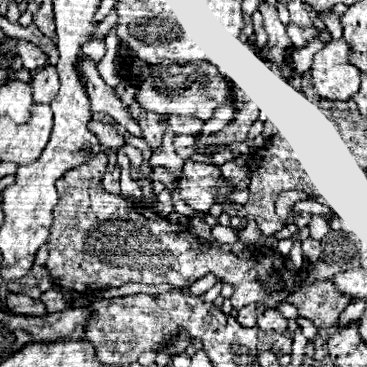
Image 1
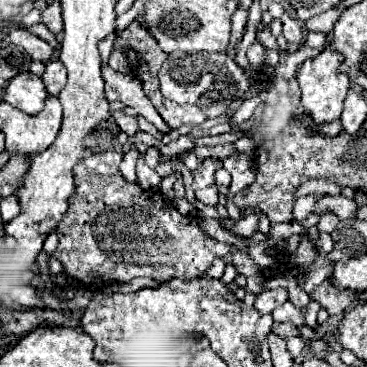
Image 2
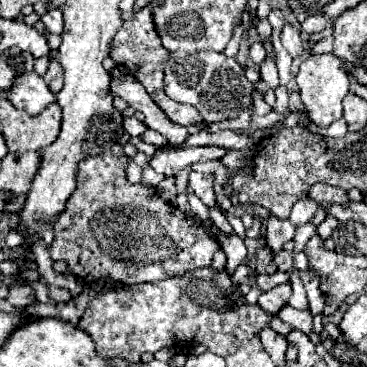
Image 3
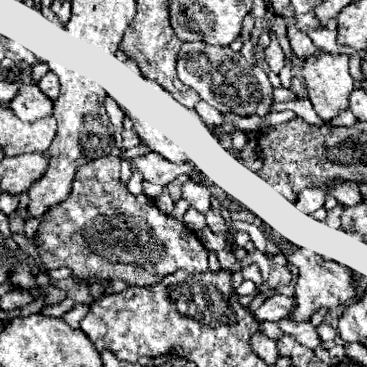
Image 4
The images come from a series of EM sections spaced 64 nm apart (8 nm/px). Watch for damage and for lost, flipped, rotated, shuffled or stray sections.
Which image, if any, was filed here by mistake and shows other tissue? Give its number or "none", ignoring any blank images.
none

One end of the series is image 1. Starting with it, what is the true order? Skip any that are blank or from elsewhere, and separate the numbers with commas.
1, 2, 3, 4

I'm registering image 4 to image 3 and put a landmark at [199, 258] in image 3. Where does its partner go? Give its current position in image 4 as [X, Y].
[193, 267]

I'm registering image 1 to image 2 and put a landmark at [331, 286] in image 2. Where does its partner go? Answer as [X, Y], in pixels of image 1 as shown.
[320, 296]

